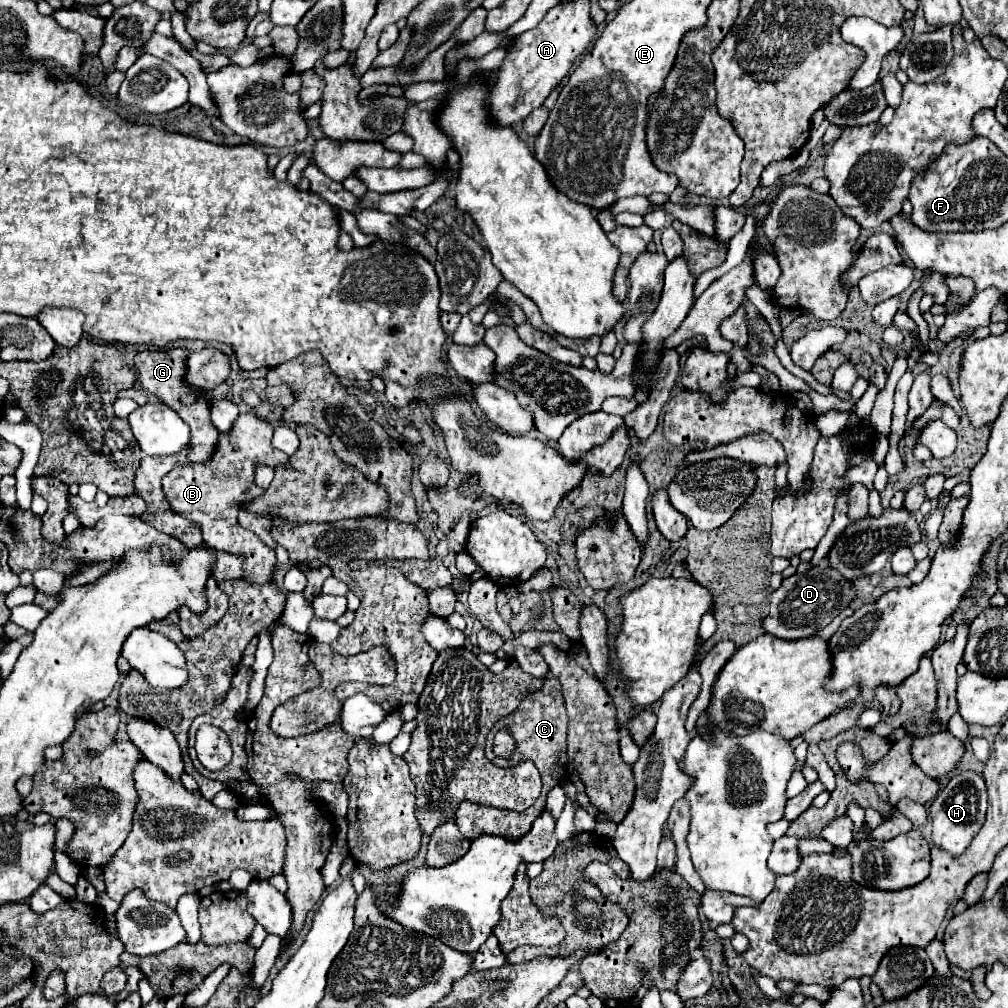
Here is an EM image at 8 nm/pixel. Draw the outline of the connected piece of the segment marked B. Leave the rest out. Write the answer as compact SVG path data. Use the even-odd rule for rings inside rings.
M248 412L240 414L236 420L236 428L232 436L220 436L220 444L216 448L216 456L212 456L212 464L192 464L174 468L164 480L162 488L174 512L188 516L188 520L196 522L202 528L203 542L207 546L214 546L216 550L224 550L230 554L244 554L248 568L248 582L270 582L268 568L276 564L274 550L262 544L256 534L238 526L238 512L242 504L252 502L256 496L264 494L264 490L254 486L254 464L264 462L272 468L280 466L286 458L284 452L272 446L274 426L268 420Z

